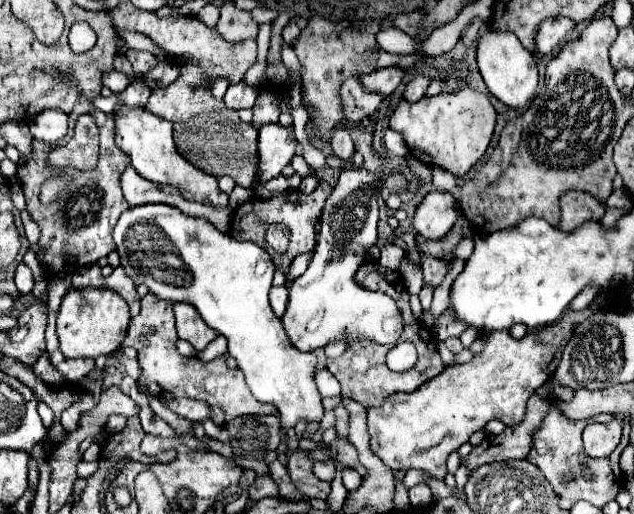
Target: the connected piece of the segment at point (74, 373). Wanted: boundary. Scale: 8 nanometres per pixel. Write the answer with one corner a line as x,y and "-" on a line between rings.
55,318
47,320
47,352
51,356
51,364
63,374
67,382
77,382
83,376
87,376
95,368
95,360
91,358
65,358
59,350
59,340
55,332

